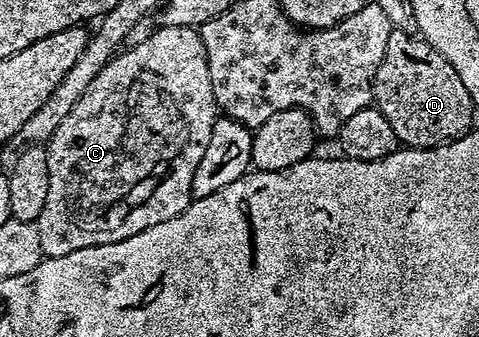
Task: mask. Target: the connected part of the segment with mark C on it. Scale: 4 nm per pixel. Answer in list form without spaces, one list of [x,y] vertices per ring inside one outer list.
[[[160,25],[153,28],[150,39],[146,39],[146,43],[128,45],[123,51],[117,52],[111,61],[105,63],[102,71],[94,75],[94,83],[86,87],[86,95],[82,95],[82,99],[74,103],[74,111],[70,111],[70,115],[62,119],[58,131],[54,131],[54,135],[47,142],[50,191],[46,191],[46,203],[42,207],[42,215],[35,221],[42,239],[44,256],[61,257],[70,255],[70,251],[82,251],[82,247],[94,247],[121,241],[130,235],[138,235],[138,231],[146,231],[146,227],[166,223],[166,219],[174,219],[179,213],[184,213],[188,204],[194,200],[192,196],[194,171],[198,171],[198,162],[202,160],[202,154],[206,152],[206,146],[210,143],[210,131],[214,131],[217,116],[218,110],[210,83],[206,47],[195,28]]]

